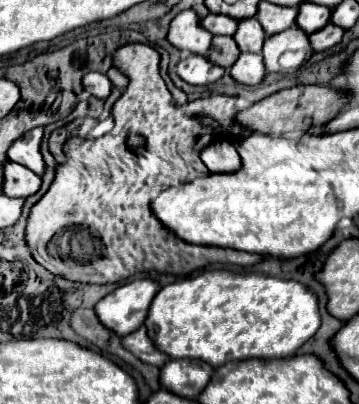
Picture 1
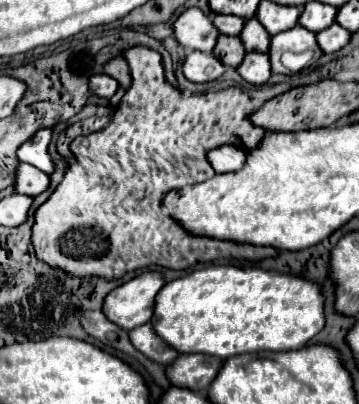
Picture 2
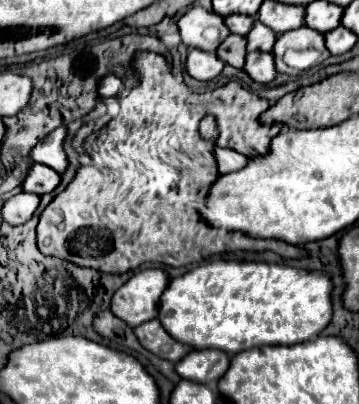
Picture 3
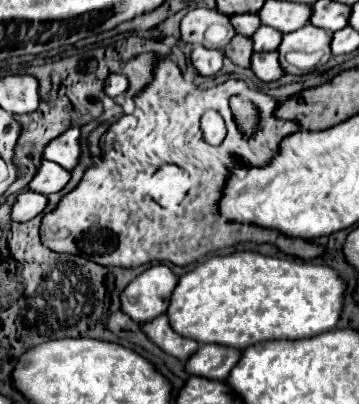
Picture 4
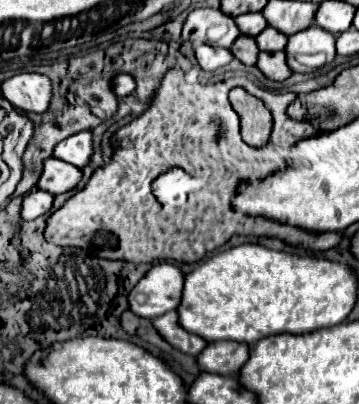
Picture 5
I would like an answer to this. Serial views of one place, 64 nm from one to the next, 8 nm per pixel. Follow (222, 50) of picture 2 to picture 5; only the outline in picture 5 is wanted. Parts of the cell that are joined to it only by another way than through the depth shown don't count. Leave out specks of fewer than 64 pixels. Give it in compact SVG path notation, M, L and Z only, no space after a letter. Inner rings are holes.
M240 36L240 40L236 40L234 46L232 46L232 54L240 62L244 62L248 66L254 66L256 56L260 54L260 50L258 50L258 44L256 44L256 40L252 36Z

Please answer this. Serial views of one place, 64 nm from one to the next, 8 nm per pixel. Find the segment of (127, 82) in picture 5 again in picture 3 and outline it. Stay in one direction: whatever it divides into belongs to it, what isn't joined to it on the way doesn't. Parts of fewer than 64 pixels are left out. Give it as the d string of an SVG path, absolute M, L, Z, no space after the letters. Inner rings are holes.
M106 74L100 82L98 82L98 94L102 98L110 98L110 96L116 96L122 88L122 78L120 76L114 76L114 74Z

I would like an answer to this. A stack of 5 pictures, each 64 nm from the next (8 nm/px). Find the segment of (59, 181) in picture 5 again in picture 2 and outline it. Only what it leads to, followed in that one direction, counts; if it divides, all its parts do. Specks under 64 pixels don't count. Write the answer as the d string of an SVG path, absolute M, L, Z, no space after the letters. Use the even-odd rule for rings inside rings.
M20 164L16 172L16 194L26 196L38 196L50 186L50 174L40 172L38 168L32 168L30 164Z

